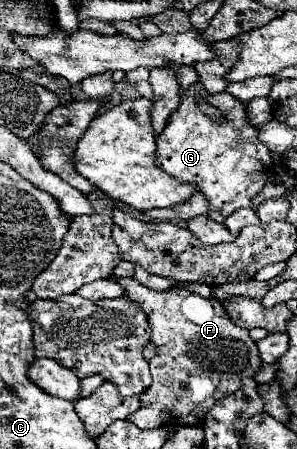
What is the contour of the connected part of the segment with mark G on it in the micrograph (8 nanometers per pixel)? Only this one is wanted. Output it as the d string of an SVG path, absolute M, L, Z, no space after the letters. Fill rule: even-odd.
M195 84L191 90L183 92L179 110L171 114L165 130L157 136L155 164L163 172L173 174L175 180L197 186L197 190L205 194L209 202L207 218L223 224L225 218L235 210L251 208L255 194L259 194L265 182L273 176L271 152L257 140L257 132L259 130L247 122L247 108L231 94L221 92L209 96L201 84ZM197 96L207 102L217 102L219 110L225 112L223 122L205 116L195 102Z

